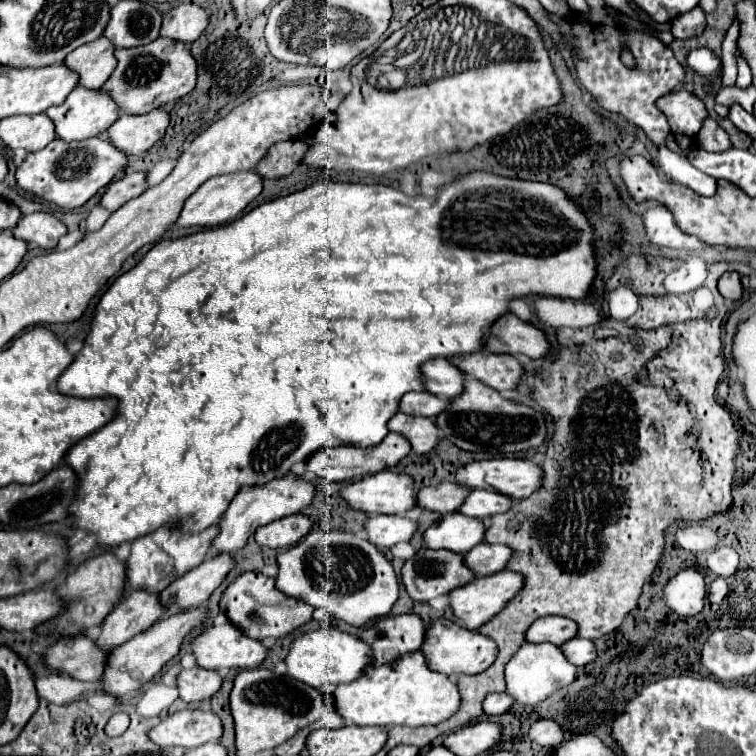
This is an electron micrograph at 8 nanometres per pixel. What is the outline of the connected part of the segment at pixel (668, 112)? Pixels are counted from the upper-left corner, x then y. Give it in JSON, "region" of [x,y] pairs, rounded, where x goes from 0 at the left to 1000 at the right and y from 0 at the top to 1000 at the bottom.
{"region":[[[910,120],[884,123],[870,131],[870,144],[884,155],[884,163],[892,176],[918,181],[929,165],[929,157],[937,155],[931,136]]]}

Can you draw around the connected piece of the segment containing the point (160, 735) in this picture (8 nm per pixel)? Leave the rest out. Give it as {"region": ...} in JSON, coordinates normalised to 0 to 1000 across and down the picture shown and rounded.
{"region":[[[243,938],[217,948],[198,964],[196,975],[214,988],[238,985],[251,991],[275,980],[288,980],[294,975],[294,954],[283,940]]]}

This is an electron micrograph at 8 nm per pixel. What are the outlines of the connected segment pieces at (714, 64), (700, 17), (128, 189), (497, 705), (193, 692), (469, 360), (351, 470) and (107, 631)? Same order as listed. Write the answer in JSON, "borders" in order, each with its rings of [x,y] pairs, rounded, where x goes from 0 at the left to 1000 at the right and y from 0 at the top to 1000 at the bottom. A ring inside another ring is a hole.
{"borders":[[[[926,62],[926,65],[915,65],[907,73],[907,83],[910,89],[923,97],[926,102],[937,104],[937,107],[947,107],[955,104],[955,81],[950,73],[944,73],[939,65]]],[[[921,8],[915,15],[897,20],[889,28],[889,38],[886,41],[897,52],[910,52],[910,49],[918,49],[929,44],[931,38],[926,37],[934,32],[931,15],[925,8]]],[[[185,226],[185,229],[172,229],[172,231],[164,231],[161,237],[151,239],[143,253],[135,258],[132,263],[132,271],[146,276],[146,279],[153,279],[156,274],[161,274],[167,266],[188,258],[196,247],[196,237],[193,237],[193,229]]],[[[648,917],[640,927],[640,940],[646,946],[664,946],[680,933],[680,922],[672,917]]],[[[257,882],[257,885],[243,885],[235,893],[238,925],[243,925],[246,930],[278,925],[291,909],[294,909],[294,896],[288,888],[280,885]]],[[[632,464],[616,472],[606,472],[598,480],[603,480],[619,499],[635,501],[638,507],[653,512],[661,520],[685,515],[685,507],[696,493],[683,472],[659,467]]],[[[513,573],[511,581],[489,594],[474,594],[474,591],[442,591],[442,594],[423,594],[405,610],[405,623],[418,626],[426,634],[434,636],[460,636],[460,634],[476,634],[481,628],[492,628],[500,623],[508,623],[513,618],[526,615],[540,599],[545,597],[542,583],[532,573]]],[[[177,779],[169,792],[159,795],[151,808],[138,819],[130,840],[130,853],[140,861],[153,858],[172,843],[193,835],[204,827],[222,803],[212,795],[212,784],[193,784],[193,779]]]]}

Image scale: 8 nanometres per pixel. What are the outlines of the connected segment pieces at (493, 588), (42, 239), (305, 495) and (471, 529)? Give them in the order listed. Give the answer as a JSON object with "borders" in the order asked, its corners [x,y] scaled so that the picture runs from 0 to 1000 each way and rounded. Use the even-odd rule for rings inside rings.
{"borders":[[[[667,753],[661,758],[653,761],[643,761],[635,766],[627,766],[624,771],[608,776],[606,782],[595,784],[595,800],[598,808],[603,813],[603,819],[616,829],[616,832],[635,832],[640,824],[646,824],[651,816],[656,816],[669,800],[672,795],[677,795],[693,776],[693,761]]],[[[58,279],[32,284],[19,303],[19,313],[45,321],[56,329],[71,329],[77,324],[77,316],[87,308],[90,308],[87,298]]],[[[378,626],[373,634],[362,634],[357,639],[349,642],[336,642],[336,644],[323,644],[310,663],[304,665],[302,676],[294,681],[291,687],[291,708],[280,716],[280,729],[278,731],[310,731],[315,726],[320,726],[328,716],[331,708],[336,708],[336,702],[344,694],[360,692],[370,684],[386,681],[399,676],[402,671],[407,671],[418,657],[418,644],[405,636],[399,628],[392,626]]],[[[608,676],[585,681],[563,705],[563,721],[569,726],[595,726],[603,731],[619,731],[624,724],[640,718],[643,694],[632,684],[619,684]]]]}

